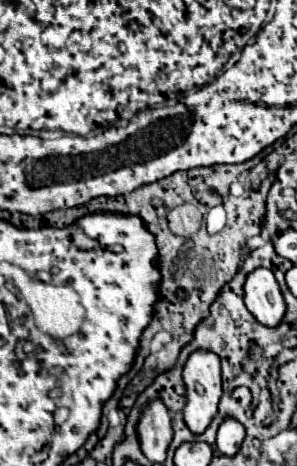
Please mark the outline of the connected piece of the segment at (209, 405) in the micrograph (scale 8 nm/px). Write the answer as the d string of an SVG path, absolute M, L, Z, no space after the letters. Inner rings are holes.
M209 351L191 353L183 369L183 379L187 385L187 405L183 409L183 417L191 433L201 435L211 425L223 395L219 357Z

